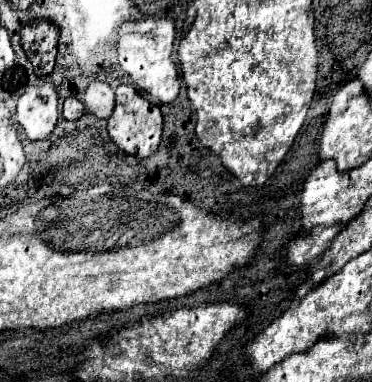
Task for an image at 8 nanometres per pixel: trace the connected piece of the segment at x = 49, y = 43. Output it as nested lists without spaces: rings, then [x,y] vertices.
[[[35,18],[27,22],[21,30],[21,44],[27,52],[29,60],[37,68],[39,76],[45,76],[55,66],[57,54],[57,40],[59,40],[59,26],[45,18]]]

